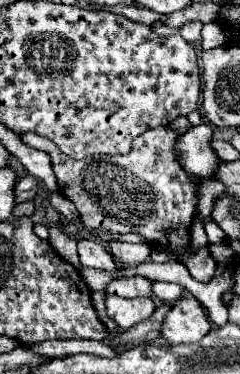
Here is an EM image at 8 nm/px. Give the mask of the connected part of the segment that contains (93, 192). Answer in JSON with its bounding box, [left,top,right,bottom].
[20,127,216,283]

